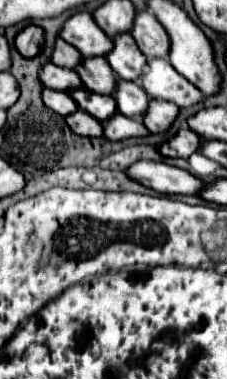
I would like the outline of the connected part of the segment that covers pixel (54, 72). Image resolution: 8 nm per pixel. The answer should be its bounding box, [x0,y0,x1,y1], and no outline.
[40,64,84,92]

